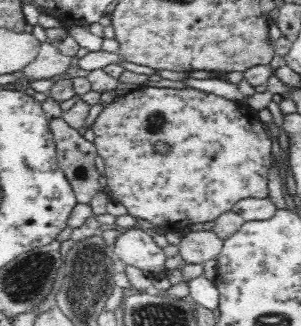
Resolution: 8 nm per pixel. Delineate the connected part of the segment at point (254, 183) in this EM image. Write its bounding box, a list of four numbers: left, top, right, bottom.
[92,86,273,232]

